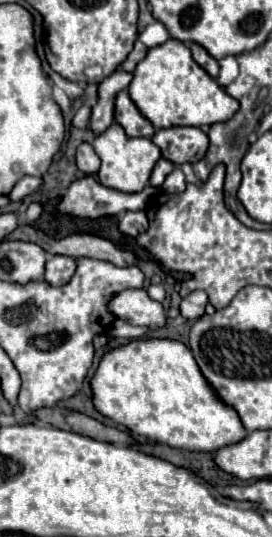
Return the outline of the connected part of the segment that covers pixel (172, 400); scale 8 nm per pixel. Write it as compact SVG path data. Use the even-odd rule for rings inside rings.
M148 338L148 340L130 340L124 346L116 346L108 350L98 368L96 374L90 380L92 388L92 402L94 408L114 420L116 424L126 426L130 432L146 436L150 440L168 444L172 448L184 448L184 450L206 450L214 452L226 444L238 442L244 438L246 428L242 426L236 410L226 406L216 398L212 388L208 386L206 378L202 376L192 352L188 346L184 346L178 340L172 338Z

